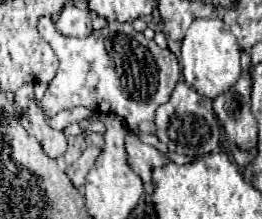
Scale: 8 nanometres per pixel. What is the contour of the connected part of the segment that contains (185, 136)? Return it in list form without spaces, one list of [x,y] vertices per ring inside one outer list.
[[[177,82],[171,98],[157,108],[155,112],[155,128],[157,128],[157,138],[167,144],[167,148],[177,154],[185,156],[201,156],[209,154],[219,148],[221,142],[221,128],[217,124],[217,118],[213,110],[205,104],[205,100],[185,82]]]

